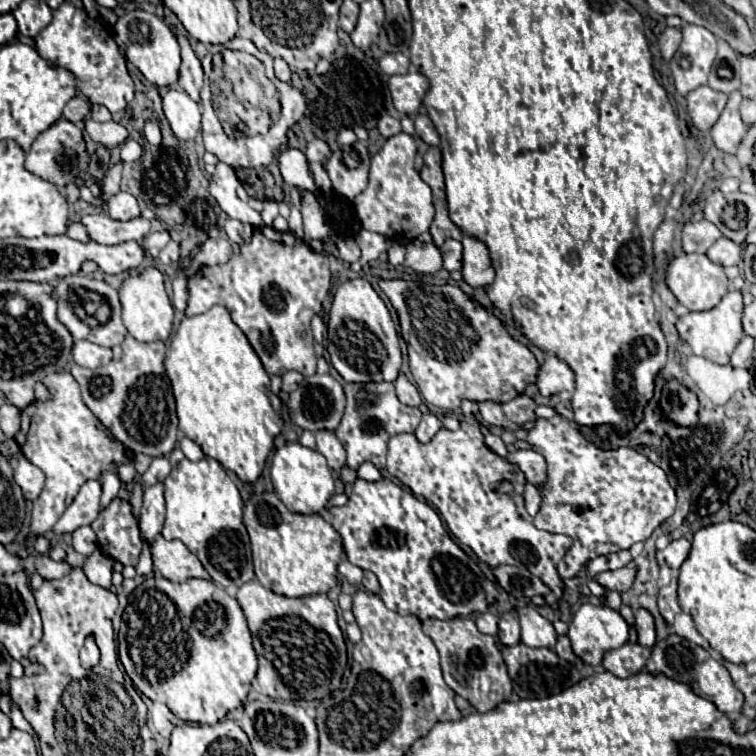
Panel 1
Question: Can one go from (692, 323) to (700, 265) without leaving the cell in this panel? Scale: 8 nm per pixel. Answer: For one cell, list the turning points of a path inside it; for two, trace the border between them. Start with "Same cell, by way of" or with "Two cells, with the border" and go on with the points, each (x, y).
Two cells, with the border (687, 311), (704, 312), (712, 310), (715, 306), (719, 305), (723, 296), (728, 294), (728, 291), (732, 288)

